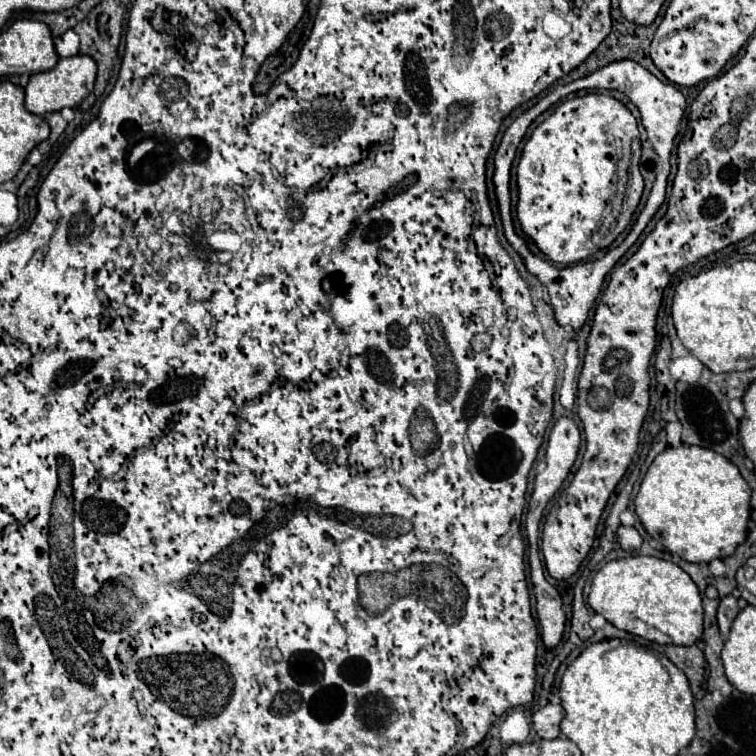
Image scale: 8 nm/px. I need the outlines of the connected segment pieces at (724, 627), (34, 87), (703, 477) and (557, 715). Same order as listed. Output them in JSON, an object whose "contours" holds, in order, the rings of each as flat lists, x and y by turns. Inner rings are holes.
{"contours":[[[726,596,726,598,720,600,720,606,718,606,718,614,716,614,716,618,718,618,720,634,722,634,724,638,728,636,730,626,732,626,732,622,734,622,734,618,738,616,738,612,740,612,740,606,738,606,738,602,736,602,734,596]],[[78,54,70,58,60,58,52,70,30,76,30,82,26,86,26,110,42,116,48,112,60,112,66,107,76,108,92,92,94,80,96,80,96,62,92,56]],[[682,444,678,448,670,446,656,456,640,484,634,506,646,532,652,538,656,538,664,548,668,548,672,554,678,554,686,562,708,564,714,558,726,558,734,554,738,544,747,539,748,518,751,513,750,499,750,486,730,460,726,460,722,454,714,450]],[[551,694,546,706,540,708,538,712,534,712,532,726,540,738,554,740,560,736,562,718,564,718,564,708,562,708,561,701,559,697]]]}

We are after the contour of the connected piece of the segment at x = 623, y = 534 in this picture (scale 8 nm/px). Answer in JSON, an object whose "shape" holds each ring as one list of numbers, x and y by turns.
{"shape":[[620,526,618,528,618,544,624,552,634,554,640,550,642,546,642,536,638,534,636,528,628,528,628,526]]}

